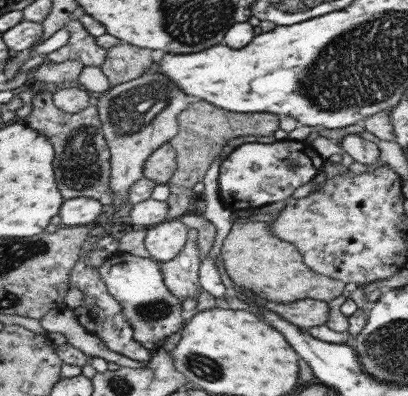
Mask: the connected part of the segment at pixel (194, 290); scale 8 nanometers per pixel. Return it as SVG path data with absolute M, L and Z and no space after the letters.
M194 228L187 230L187 238L183 248L167 262L159 262L162 281L167 290L179 298L197 298L199 296L198 266L199 252L197 252L197 232Z

